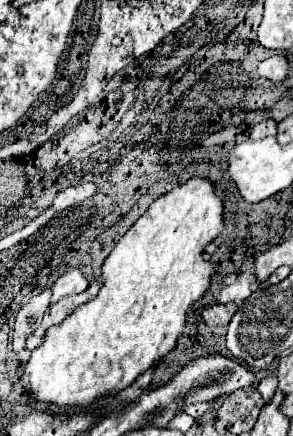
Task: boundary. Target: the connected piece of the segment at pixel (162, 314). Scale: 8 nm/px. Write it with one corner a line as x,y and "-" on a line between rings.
192,178
188,180
186,184
174,188
172,192
160,196
150,208
148,212
138,218
134,222
134,226
116,242
116,246
112,248
112,252
108,254
108,258
104,260
104,266
102,266
102,278
104,278
104,286
102,290
98,292
96,298
92,298
90,302
78,306
62,324
58,326
52,326
48,332
46,332
46,338
44,342
30,354
30,360
26,364
26,370
22,374
22,382
24,382
24,388
30,396
34,396
36,400
42,400
42,402
52,402
52,404
58,404
58,406
70,406
70,408
88,408
96,398
100,396
112,396
112,394
118,394
120,390
124,390
126,386
130,386
142,372
146,372
150,366
154,366
160,358
164,358
168,352
174,350
176,346
176,340
178,336
182,334
184,330
184,324
186,324
186,312
188,308
198,300
202,298
202,294
208,290
210,286
210,274
214,270
214,264
212,262
206,262
202,258
202,250
208,242
212,242
220,232
222,232
224,224
222,224
222,200
214,194
214,186
206,180
206,178

